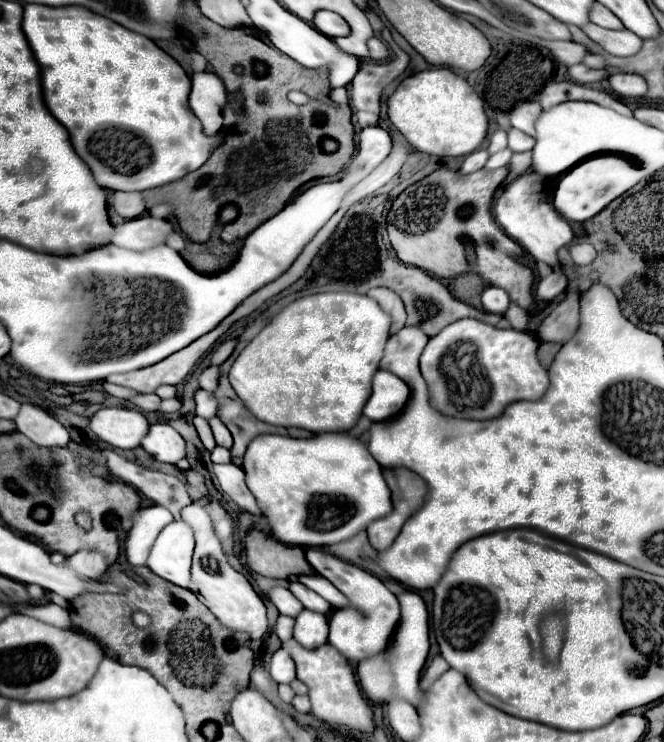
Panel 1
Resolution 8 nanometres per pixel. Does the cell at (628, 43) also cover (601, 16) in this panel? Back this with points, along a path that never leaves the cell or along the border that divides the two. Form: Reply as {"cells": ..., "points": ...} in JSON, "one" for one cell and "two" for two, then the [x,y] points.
{"cells":"two","points":[[590,21],[593,24],[597,24],[597,26],[601,26],[601,28],[608,28],[609,30],[619,31],[625,29]]}

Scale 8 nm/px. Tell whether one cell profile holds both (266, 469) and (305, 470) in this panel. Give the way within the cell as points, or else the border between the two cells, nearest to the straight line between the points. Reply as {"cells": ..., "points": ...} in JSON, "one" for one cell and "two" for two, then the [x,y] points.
{"cells":"one","points":[[277,475]]}

